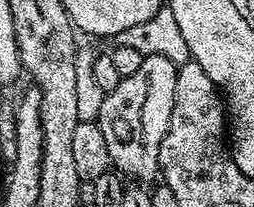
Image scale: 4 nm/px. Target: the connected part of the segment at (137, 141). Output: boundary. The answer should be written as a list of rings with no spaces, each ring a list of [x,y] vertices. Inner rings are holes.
[[[145,54],[138,72],[120,80],[118,88],[107,91],[102,100],[98,125],[102,128],[102,136],[106,139],[106,148],[110,148],[112,166],[125,179],[135,180],[140,184],[148,184],[152,177],[161,173],[160,149],[166,136],[166,128],[170,128],[170,116],[174,112],[174,84],[178,67],[166,56]]]

